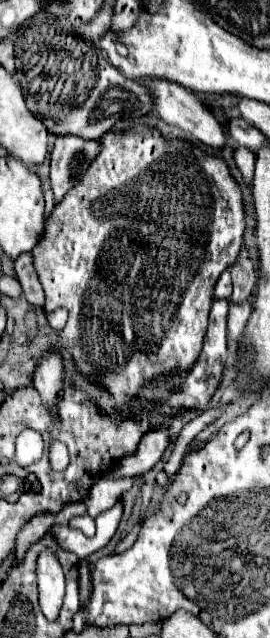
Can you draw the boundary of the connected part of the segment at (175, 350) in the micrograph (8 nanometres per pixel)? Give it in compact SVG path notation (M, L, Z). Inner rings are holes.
M134 125L124 131L108 131L100 139L100 153L90 163L88 171L82 175L82 179L66 193L62 203L54 207L54 211L46 219L46 231L40 239L40 243L34 247L34 265L40 277L40 283L46 293L44 309L52 313L58 307L66 307L70 313L70 319L66 327L58 333L60 341L70 349L70 355L74 359L74 369L84 377L86 383L96 385L104 393L108 393L114 399L114 409L118 417L124 417L124 413L130 409L130 403L138 399L138 391L144 385L150 385L158 379L166 379L172 373L182 373L192 369L196 363L202 341L208 327L208 315L210 307L214 303L214 287L222 271L226 271L236 259L244 243L244 229L246 229L246 215L244 215L244 199L238 183L228 171L228 165L222 157L212 157L208 153L196 151L188 141L184 139L164 139L162 133L150 125Z

